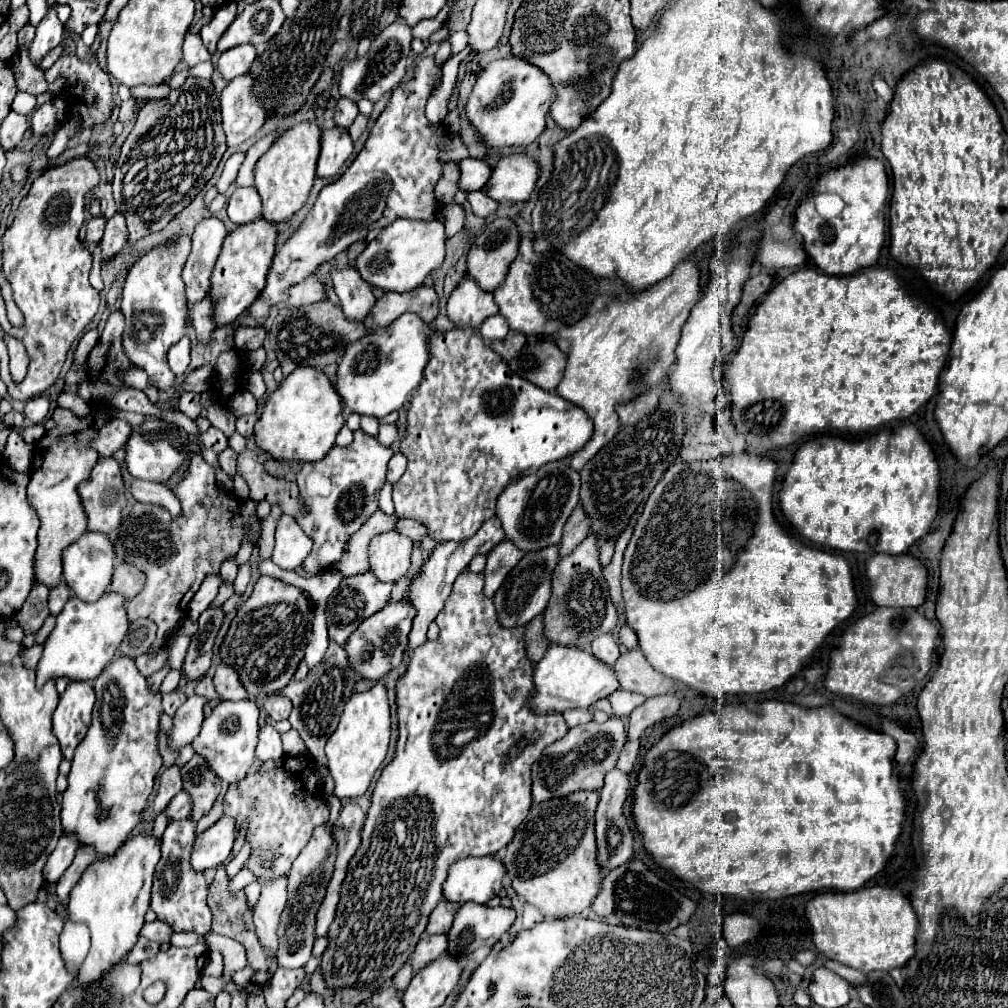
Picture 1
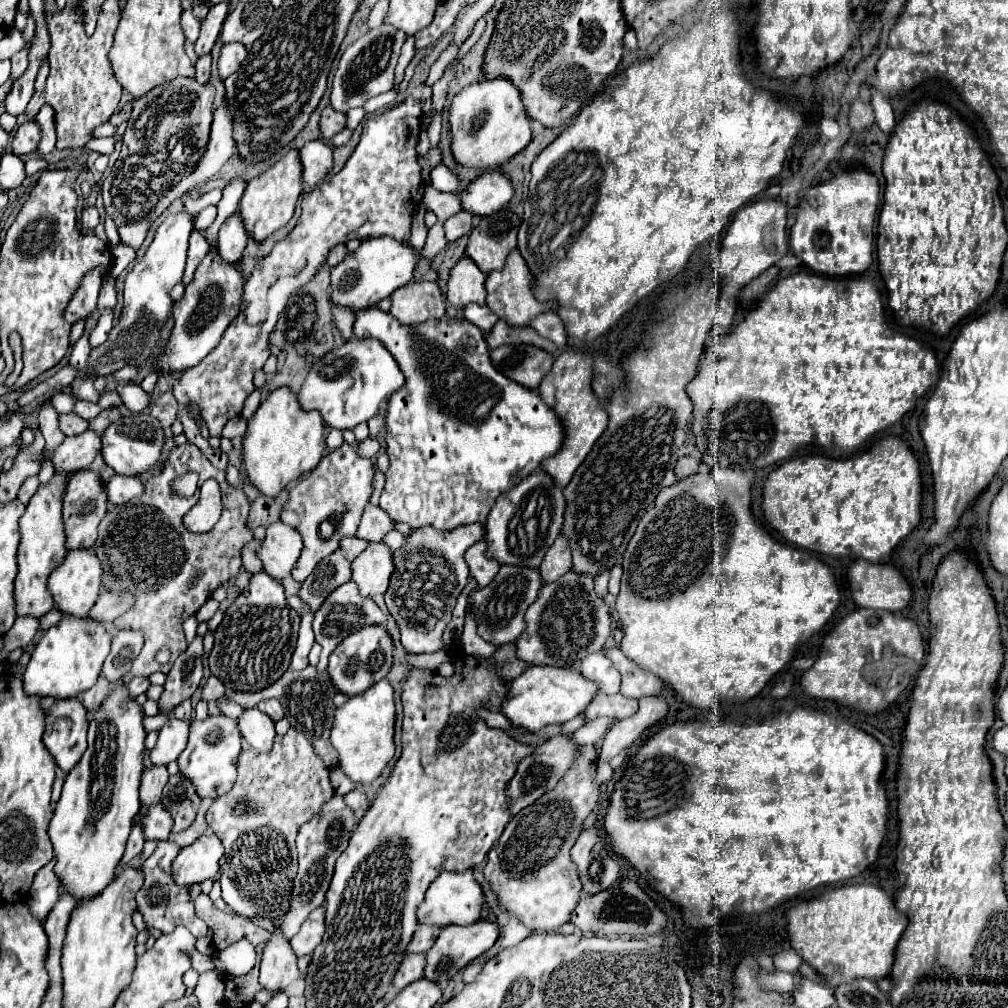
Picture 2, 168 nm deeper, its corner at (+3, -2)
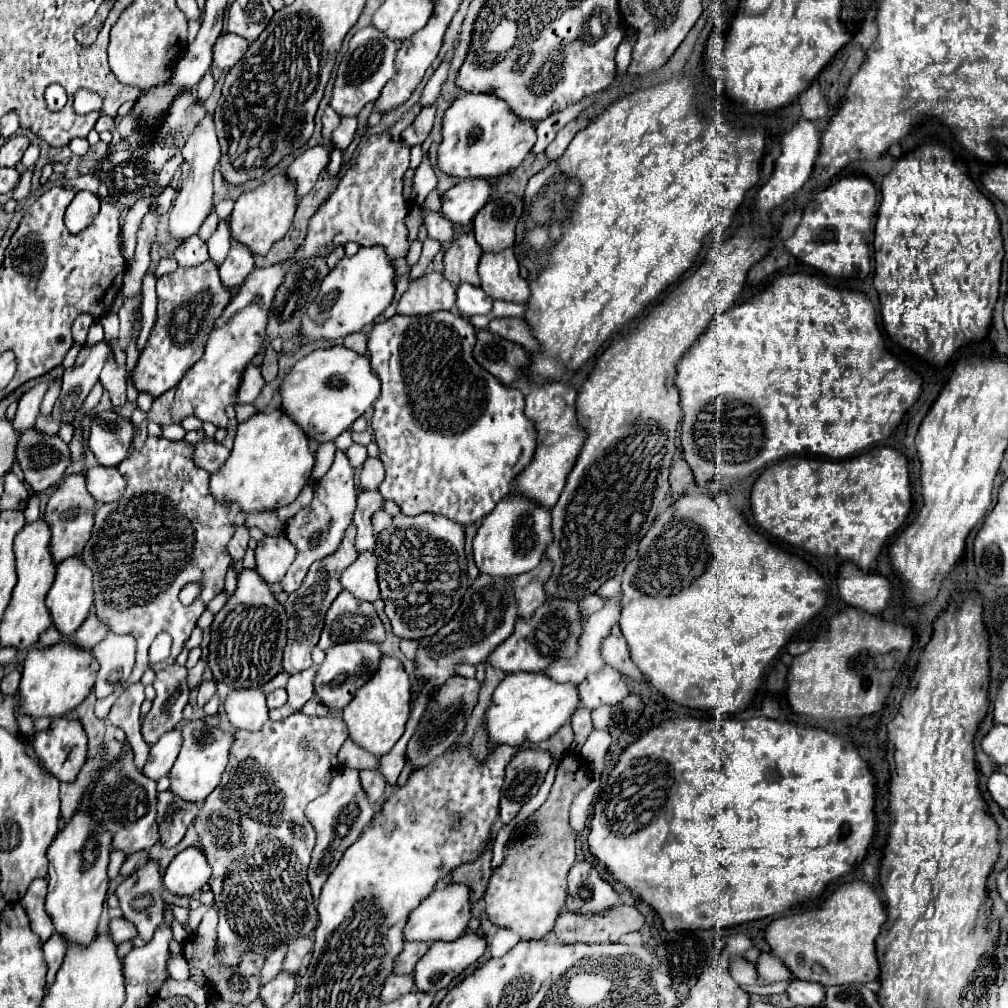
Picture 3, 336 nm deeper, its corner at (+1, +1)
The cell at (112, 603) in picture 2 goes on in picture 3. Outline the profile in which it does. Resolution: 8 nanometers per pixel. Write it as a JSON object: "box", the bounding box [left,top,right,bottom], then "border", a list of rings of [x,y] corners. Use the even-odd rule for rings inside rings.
{"box":[74,611,108,649],"border":[[[92,611],[90,617],[80,625],[78,633],[74,633],[74,643],[80,647],[86,647],[86,649],[92,649],[96,643],[100,643],[104,639],[106,633],[108,633],[106,623],[98,621],[96,613]]]}

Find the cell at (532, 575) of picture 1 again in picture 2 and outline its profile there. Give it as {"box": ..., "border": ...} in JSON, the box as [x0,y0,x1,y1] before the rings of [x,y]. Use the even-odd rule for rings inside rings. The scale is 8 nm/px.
{"box":[468,566,542,646],"border":[[[500,566],[496,578],[488,586],[476,586],[468,592],[468,608],[476,620],[476,632],[492,646],[514,642],[524,630],[524,614],[542,588],[538,570]]]}

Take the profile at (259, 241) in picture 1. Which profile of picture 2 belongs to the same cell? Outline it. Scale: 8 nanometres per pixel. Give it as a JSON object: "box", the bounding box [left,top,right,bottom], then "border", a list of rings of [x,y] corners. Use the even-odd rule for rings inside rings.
{"box":[156,250,244,374],"border":[[[210,250],[210,254],[196,268],[194,280],[186,286],[182,300],[174,304],[172,312],[174,328],[170,332],[168,344],[156,358],[158,370],[168,374],[168,372],[184,372],[196,366],[216,346],[216,340],[220,340],[224,328],[228,328],[228,324],[236,318],[236,312],[240,310],[242,288],[244,278],[240,276],[238,264],[234,264],[234,268],[228,268],[222,264],[220,254],[216,250]]]}

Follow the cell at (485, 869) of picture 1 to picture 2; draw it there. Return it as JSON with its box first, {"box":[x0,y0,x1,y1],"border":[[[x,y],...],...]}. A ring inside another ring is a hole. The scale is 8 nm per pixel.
{"box":[416,870,484,926],"border":[[[472,870],[462,872],[462,874],[454,874],[454,872],[442,872],[442,876],[428,888],[424,902],[420,904],[416,918],[420,924],[430,924],[430,926],[450,926],[450,924],[474,924],[480,918],[480,910],[484,904],[484,896],[482,896],[482,886],[474,880]]]}

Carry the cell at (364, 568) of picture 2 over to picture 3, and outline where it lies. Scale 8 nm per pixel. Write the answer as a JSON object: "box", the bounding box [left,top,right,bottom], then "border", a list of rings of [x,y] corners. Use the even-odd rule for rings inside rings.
{"box":[340,551,380,601],"border":[[[374,551],[360,553],[358,559],[346,571],[342,571],[342,577],[340,577],[342,587],[348,589],[360,601],[376,601],[380,597],[376,569],[378,565],[376,565]]]}

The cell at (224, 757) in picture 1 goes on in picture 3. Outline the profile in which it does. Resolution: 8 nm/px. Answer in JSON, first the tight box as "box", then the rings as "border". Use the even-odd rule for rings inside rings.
{"box":[170,721,234,803],"border":[[[188,721],[182,727],[182,735],[184,735],[184,745],[178,753],[174,767],[170,769],[170,781],[172,781],[170,789],[174,791],[174,795],[186,801],[200,803],[212,793],[212,789],[222,779],[222,773],[230,761],[230,745],[234,743],[234,733],[220,727],[212,727],[204,721]]]}

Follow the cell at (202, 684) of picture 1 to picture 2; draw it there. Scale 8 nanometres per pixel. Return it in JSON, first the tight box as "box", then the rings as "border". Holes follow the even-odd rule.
{"box":[230,666,338,768],"border":[[[308,666],[300,672],[286,670],[280,680],[276,680],[274,684],[270,684],[268,688],[264,688],[260,692],[254,692],[254,694],[234,692],[234,694],[230,694],[230,698],[236,704],[240,704],[242,708],[252,708],[266,698],[278,698],[284,704],[284,712],[286,712],[286,718],[290,720],[290,724],[294,728],[300,728],[300,732],[304,732],[308,736],[308,740],[312,740],[316,754],[322,756],[322,760],[328,764],[328,768],[334,768],[338,764],[338,752],[330,744],[330,728],[334,722],[334,712],[336,712],[336,706],[332,704],[334,694],[336,694],[336,688],[332,688],[328,674],[316,672],[314,666]]]}

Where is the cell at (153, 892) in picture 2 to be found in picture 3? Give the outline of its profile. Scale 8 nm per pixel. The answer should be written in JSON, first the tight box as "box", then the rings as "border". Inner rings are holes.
{"box":[116,859,166,939],"border":[[[150,859],[144,865],[140,865],[130,877],[126,877],[120,887],[116,889],[116,895],[120,899],[120,909],[124,911],[124,917],[132,921],[140,933],[142,939],[152,939],[154,931],[164,923],[166,913],[166,901],[164,901],[164,885],[162,885],[162,869],[158,861]]]}

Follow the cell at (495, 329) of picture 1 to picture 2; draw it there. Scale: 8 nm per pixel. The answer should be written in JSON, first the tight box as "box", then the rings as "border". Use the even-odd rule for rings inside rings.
{"box":[462,304,496,332],"border":[[[468,304],[464,310],[462,310],[464,318],[472,324],[476,324],[482,332],[490,332],[492,326],[496,324],[496,314],[488,308],[488,306],[480,306],[480,304]]]}

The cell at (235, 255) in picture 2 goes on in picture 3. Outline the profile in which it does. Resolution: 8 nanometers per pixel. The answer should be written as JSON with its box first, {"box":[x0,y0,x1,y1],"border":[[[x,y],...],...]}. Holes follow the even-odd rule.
{"box":[220,245,254,289],"border":[[[232,245],[226,261],[220,267],[222,283],[230,289],[244,283],[248,273],[254,269],[254,257],[250,251],[246,251],[242,245]]]}

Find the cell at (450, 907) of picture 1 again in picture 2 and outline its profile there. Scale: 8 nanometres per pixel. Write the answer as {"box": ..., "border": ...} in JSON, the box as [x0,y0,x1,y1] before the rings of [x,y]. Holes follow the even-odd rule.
{"box":[406,924,440,954],"border":[[[420,924],[412,936],[412,942],[406,948],[406,954],[416,954],[416,952],[428,952],[428,948],[432,948],[436,936],[438,936],[440,928],[432,928],[426,924]]]}

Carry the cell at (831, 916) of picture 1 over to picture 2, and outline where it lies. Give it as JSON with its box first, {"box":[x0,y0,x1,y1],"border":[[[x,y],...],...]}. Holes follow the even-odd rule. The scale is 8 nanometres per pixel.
{"box":[786,884,908,988],"border":[[[872,884],[832,888],[820,898],[790,908],[786,920],[792,948],[822,974],[832,988],[856,978],[886,978],[894,962],[894,948],[908,924],[908,918],[896,912],[892,898]]]}

